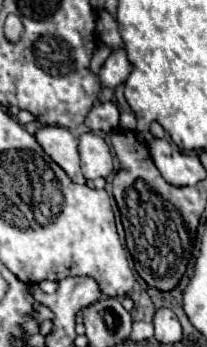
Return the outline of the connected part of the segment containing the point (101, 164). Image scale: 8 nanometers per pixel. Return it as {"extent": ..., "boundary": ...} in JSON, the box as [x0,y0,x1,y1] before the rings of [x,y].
{"extent":[79,133,113,179],"boundary":[[[83,133],[79,137],[79,155],[81,155],[81,171],[85,179],[107,177],[113,171],[111,149],[103,137],[95,133]]]}

